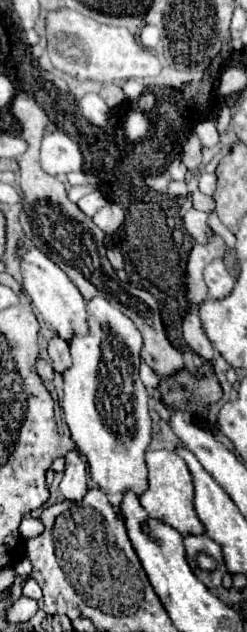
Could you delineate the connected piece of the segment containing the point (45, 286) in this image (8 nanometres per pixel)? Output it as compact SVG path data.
M20 242L18 246L18 258L20 258L20 270L22 270L22 280L24 280L24 290L30 296L32 304L38 308L46 324L52 326L52 330L62 336L64 340L70 340L72 334L86 334L88 324L86 324L86 300L78 292L78 288L70 282L70 278L48 258L44 256L38 248L28 246Z

